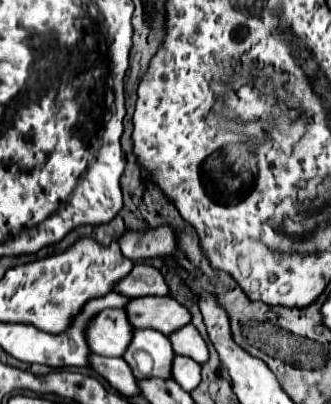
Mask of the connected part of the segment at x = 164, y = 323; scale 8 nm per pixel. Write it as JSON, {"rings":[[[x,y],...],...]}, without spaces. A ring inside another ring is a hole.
{"rings":[[[170,296],[132,298],[124,310],[134,328],[154,328],[166,336],[190,322],[190,312]]]}

